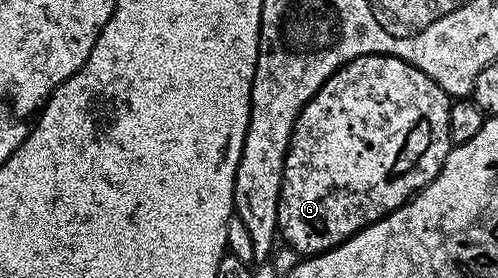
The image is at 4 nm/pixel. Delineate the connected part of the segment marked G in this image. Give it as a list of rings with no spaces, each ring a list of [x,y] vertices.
[[[360,56],[337,70],[302,109],[292,131],[278,202],[279,239],[305,257],[317,256],[411,200],[435,179],[453,147],[448,133],[449,103],[447,92],[397,56]]]

